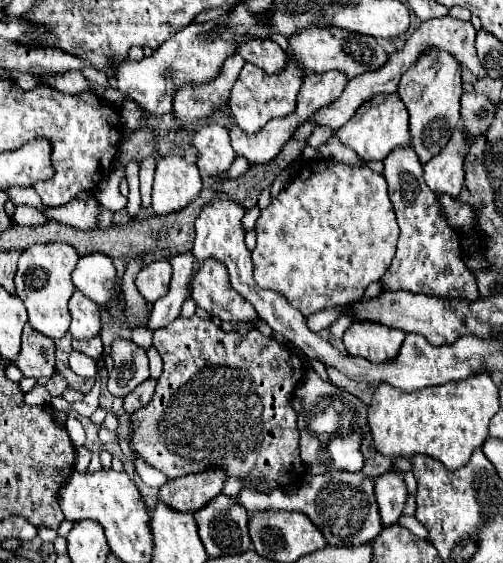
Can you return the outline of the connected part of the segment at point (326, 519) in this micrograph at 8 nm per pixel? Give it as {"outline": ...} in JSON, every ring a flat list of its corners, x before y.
{"outline":[[339,471,327,475,305,475,299,481,291,483,287,489,277,487,269,493,247,489,239,493,237,499,247,511,257,511,257,509,301,511,315,523,315,527,333,547,363,545,373,541,383,531,383,523,379,519,379,505,375,503,375,493,373,493,373,479,367,479,367,475,363,473]]}

